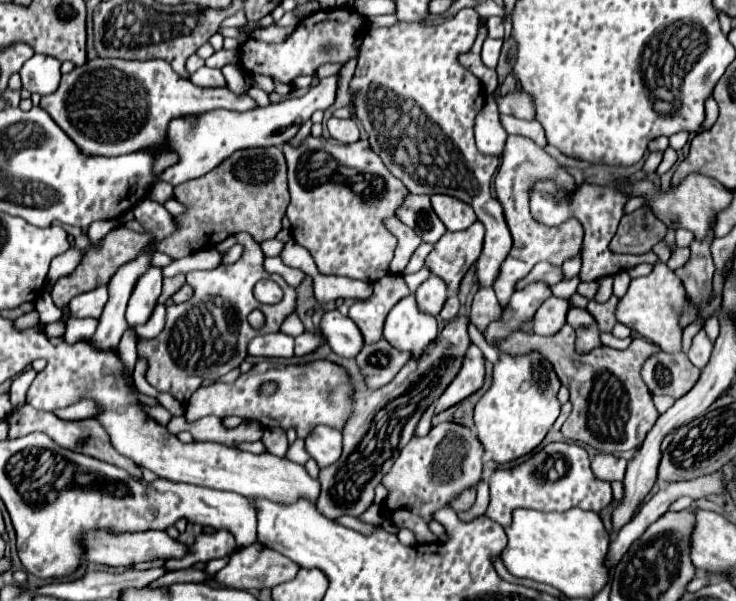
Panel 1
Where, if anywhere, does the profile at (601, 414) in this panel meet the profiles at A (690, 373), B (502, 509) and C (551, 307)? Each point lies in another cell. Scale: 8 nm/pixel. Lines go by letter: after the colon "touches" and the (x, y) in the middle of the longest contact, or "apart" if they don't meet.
A: touches (647, 386)
B: touches (574, 441)
C: touches (550, 334)

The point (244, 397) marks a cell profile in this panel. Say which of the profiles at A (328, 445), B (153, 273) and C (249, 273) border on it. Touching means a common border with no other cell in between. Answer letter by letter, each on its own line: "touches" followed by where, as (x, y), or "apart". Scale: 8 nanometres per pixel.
A: touches (327, 426)
B: apart
C: touches (192, 394)

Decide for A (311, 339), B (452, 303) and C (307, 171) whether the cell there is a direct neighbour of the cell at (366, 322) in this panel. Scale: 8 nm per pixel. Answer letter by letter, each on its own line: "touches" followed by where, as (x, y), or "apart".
A: apart
B: apart
C: touches (380, 278)

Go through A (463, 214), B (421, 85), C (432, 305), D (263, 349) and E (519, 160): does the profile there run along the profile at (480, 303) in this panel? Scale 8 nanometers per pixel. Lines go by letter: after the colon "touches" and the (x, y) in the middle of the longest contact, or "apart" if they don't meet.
A: apart
B: touches (484, 286)
C: apart
D: apart
E: touches (496, 296)

